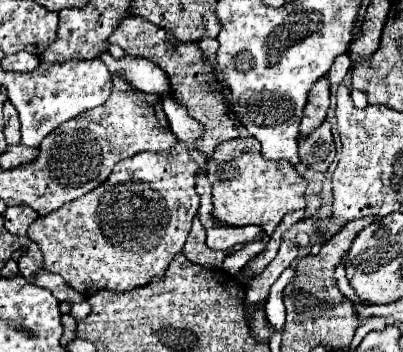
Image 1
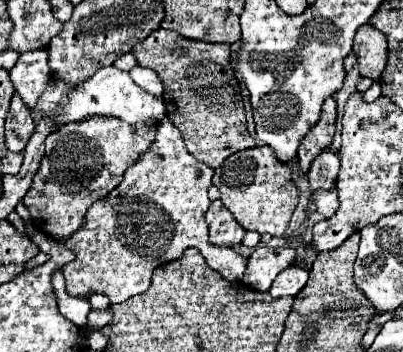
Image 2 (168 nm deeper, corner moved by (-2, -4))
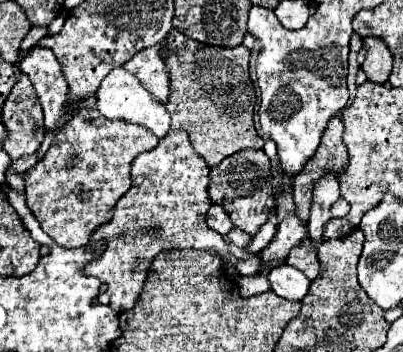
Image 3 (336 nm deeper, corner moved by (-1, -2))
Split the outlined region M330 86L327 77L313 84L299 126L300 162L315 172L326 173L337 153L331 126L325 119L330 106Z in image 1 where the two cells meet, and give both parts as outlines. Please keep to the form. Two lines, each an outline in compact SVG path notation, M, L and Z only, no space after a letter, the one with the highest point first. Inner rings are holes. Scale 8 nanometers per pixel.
M327 77L320 78L313 84L305 104L304 117L299 126L301 137L309 136L327 117L330 106L330 86Z
M326 119L306 138L299 137L298 154L300 162L315 172L325 172L335 160L337 150L331 126Z

